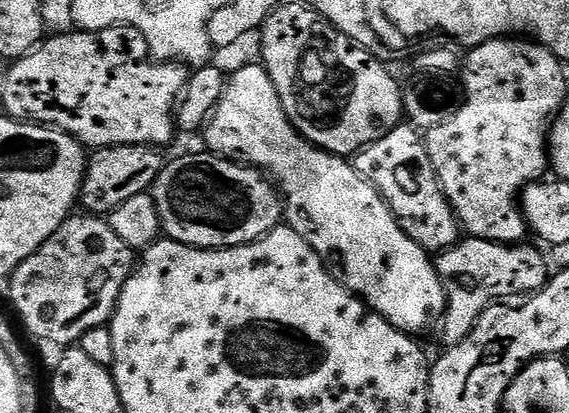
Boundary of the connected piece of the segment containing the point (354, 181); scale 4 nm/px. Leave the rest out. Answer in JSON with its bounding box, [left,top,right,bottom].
[204,63,445,334]

